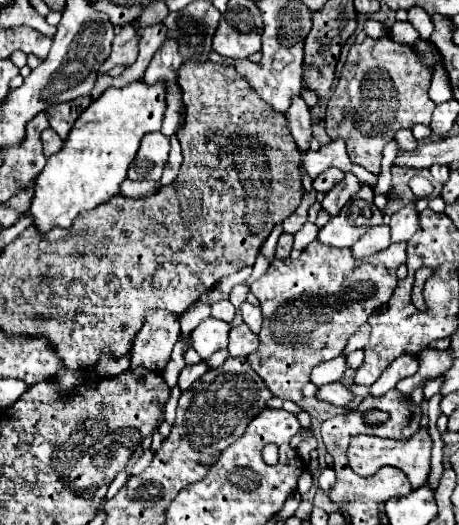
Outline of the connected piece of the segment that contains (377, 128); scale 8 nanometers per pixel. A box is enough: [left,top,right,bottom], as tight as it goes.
[327,26,435,174]

